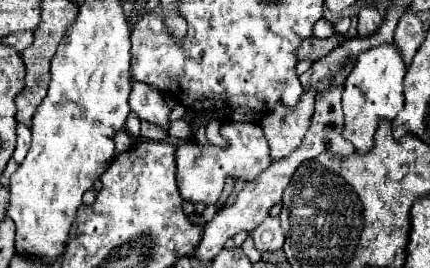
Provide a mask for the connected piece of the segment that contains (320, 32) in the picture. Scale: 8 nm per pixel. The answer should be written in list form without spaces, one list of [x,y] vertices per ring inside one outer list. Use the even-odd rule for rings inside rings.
[[[324,18],[320,19],[313,28],[313,36],[318,38],[327,38],[334,35],[332,24]]]

